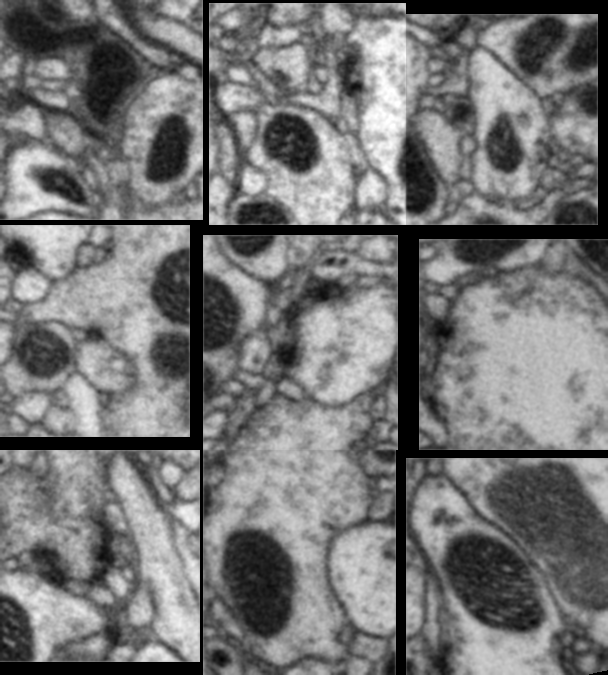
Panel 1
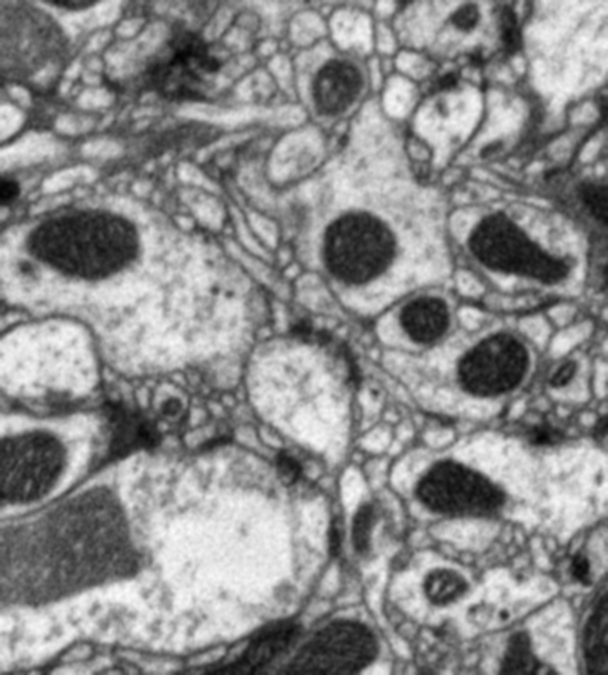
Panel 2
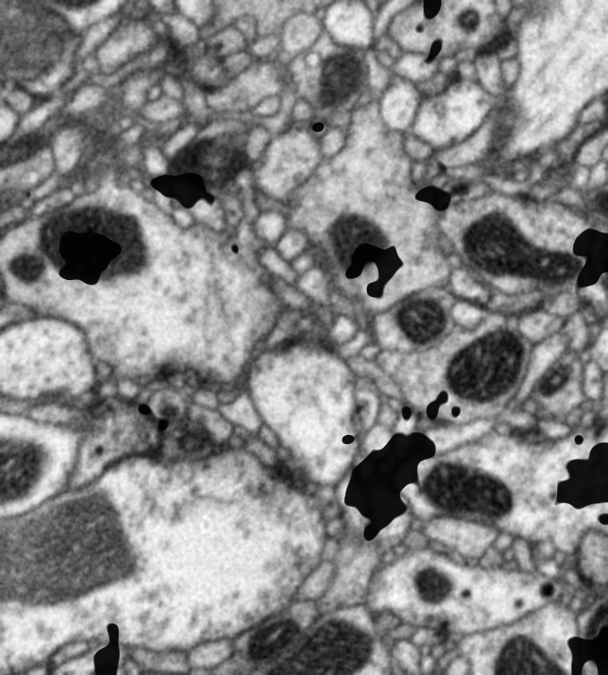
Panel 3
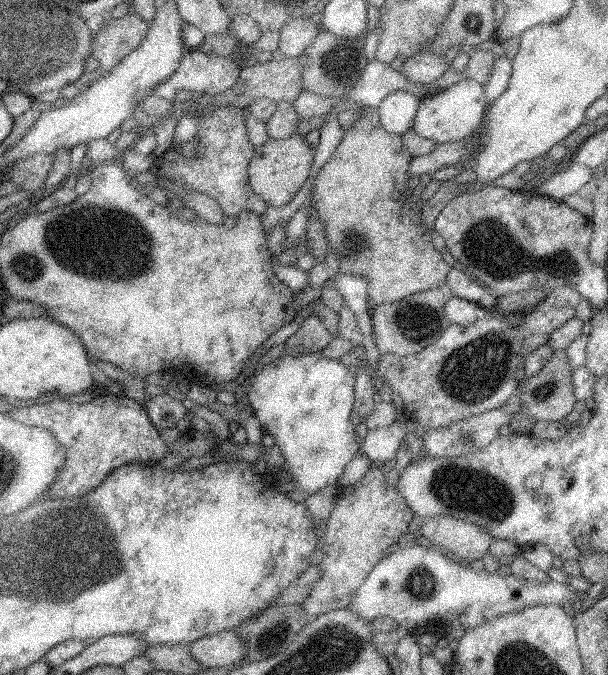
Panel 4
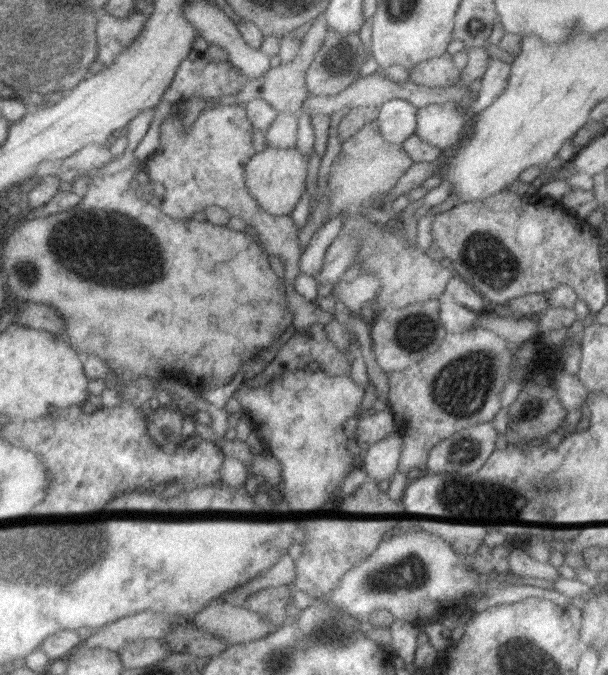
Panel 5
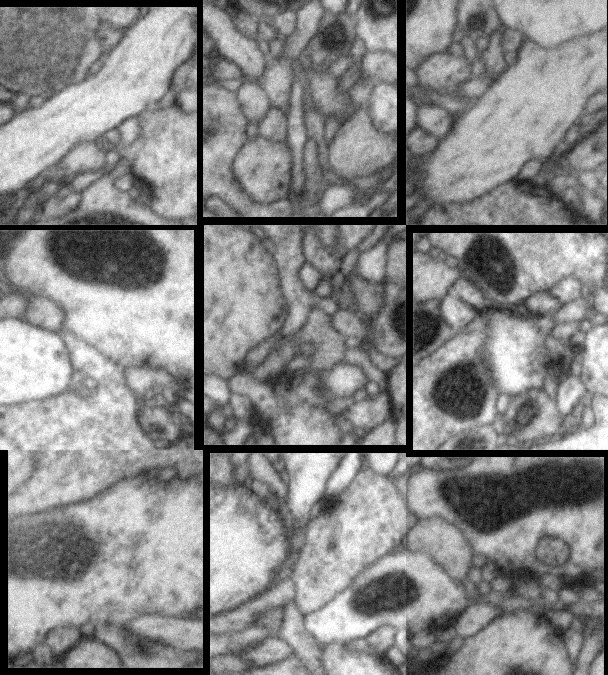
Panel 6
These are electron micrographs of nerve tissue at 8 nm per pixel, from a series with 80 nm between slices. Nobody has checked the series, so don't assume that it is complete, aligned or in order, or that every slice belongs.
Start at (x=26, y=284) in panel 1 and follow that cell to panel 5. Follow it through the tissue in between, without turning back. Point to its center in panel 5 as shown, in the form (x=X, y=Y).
(x=396, y=121)

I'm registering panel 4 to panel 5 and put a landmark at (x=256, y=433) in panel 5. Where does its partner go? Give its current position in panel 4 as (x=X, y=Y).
(x=256, y=426)

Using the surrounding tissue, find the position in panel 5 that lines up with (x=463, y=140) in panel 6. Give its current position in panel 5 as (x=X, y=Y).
(x=465, y=147)

